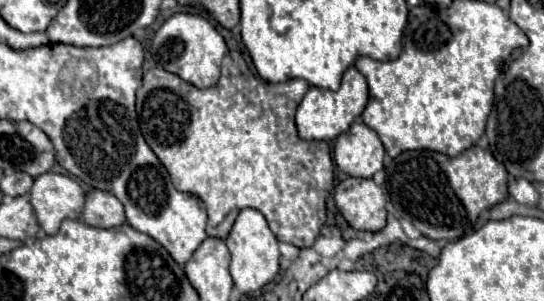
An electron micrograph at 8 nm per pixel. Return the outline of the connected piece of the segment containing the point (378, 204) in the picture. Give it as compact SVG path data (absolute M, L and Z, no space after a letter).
M348 177L338 183L334 201L354 229L380 231L386 225L386 199L372 179Z

